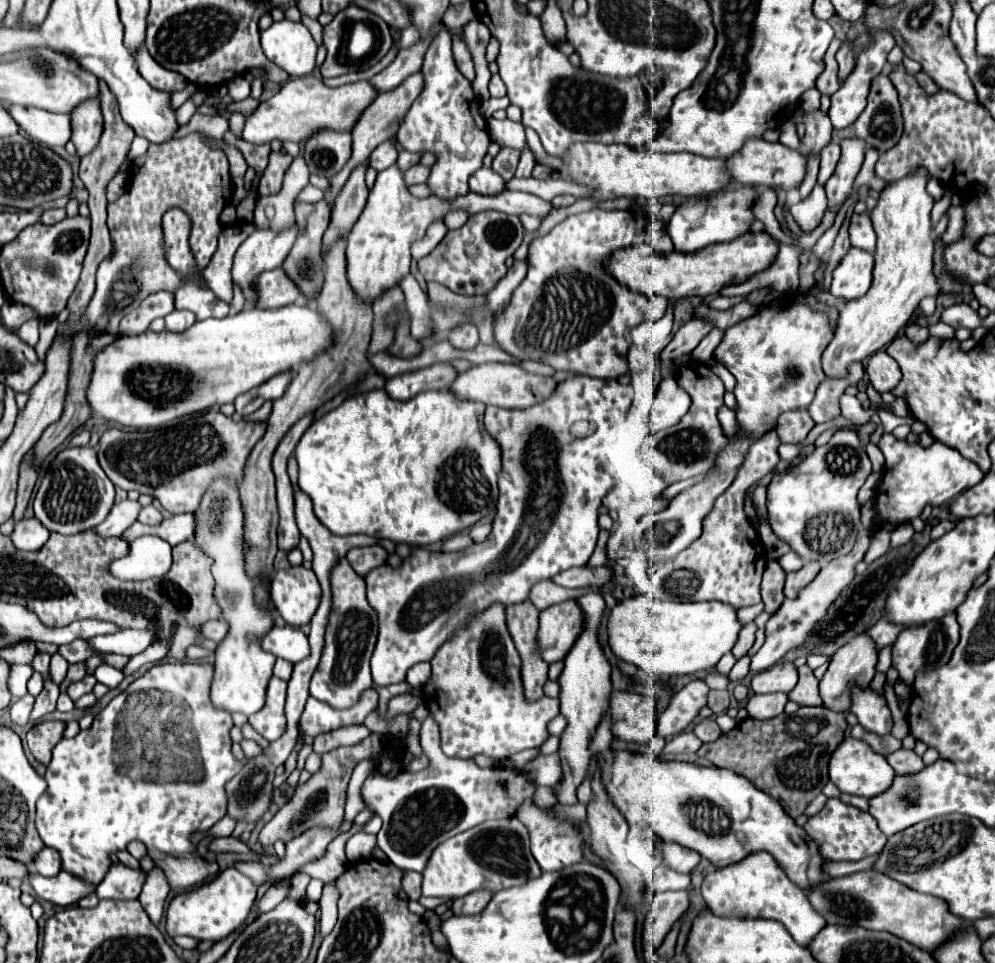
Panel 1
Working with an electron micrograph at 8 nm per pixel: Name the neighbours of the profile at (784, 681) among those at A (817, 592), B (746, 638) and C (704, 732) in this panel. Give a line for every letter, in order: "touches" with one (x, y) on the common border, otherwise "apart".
A: touches (769, 668)
B: apart
C: apart

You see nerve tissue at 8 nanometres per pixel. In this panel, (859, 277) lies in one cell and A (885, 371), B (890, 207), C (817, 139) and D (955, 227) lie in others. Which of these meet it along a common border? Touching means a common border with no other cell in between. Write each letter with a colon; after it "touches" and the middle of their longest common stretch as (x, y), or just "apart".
A: apart
B: touches (871, 282)
C: apart
D: apart

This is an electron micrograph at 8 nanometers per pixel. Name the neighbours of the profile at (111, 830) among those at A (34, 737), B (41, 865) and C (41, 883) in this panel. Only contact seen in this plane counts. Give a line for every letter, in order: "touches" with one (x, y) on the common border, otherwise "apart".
A: touches (53, 748)
B: touches (57, 851)
C: touches (79, 876)

